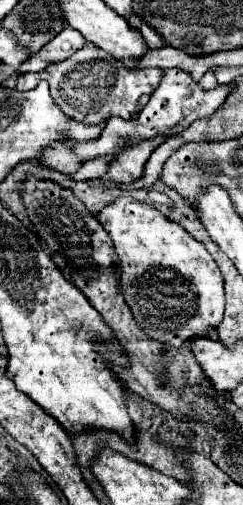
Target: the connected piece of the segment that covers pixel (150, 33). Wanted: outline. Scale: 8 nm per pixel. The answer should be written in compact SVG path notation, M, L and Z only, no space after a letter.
M142 20L140 32L150 49L161 48L164 44L162 37L146 21Z

